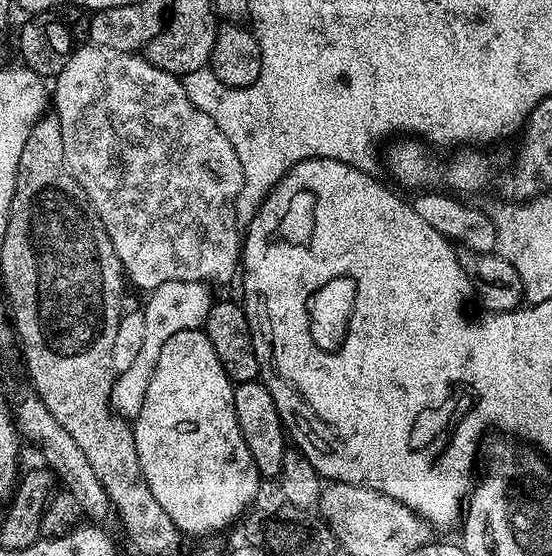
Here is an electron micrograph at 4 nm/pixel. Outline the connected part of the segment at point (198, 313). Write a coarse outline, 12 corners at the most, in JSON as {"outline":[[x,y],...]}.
{"outline":[[204,282],[151,289],[134,363],[115,377],[110,408],[142,410],[156,359],[174,334],[200,328],[214,295]]}

